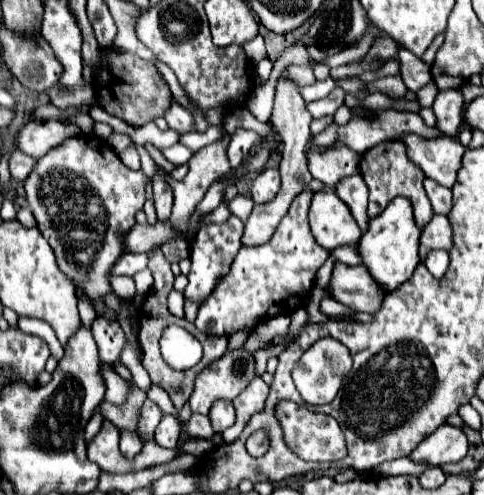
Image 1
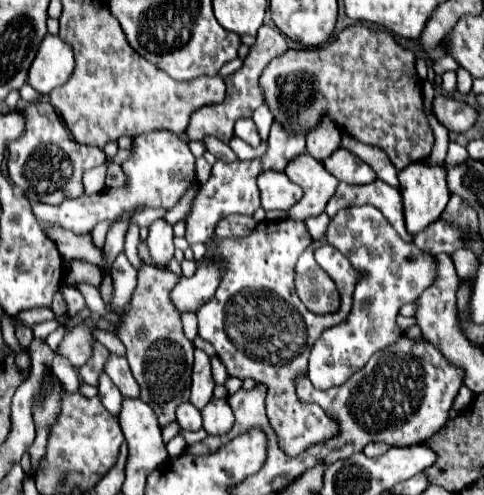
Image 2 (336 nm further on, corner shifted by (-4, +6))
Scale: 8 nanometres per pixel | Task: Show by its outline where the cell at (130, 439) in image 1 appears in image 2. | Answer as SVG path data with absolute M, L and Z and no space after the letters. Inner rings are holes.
M106 372L100 374L98 378L98 396L104 404L104 408L110 412L110 414L118 414L120 412L120 406L122 406L122 394L120 390L114 386L114 382L108 378Z

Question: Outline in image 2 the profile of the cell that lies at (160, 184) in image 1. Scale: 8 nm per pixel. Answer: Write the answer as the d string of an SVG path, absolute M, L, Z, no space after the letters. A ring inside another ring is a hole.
M156 220L150 226L148 234L148 250L152 258L152 266L160 270L168 270L168 262L174 258L174 244L172 244L172 226L164 220Z

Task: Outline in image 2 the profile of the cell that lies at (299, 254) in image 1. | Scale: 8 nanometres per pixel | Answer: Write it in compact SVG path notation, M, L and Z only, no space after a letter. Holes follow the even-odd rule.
M264 220L252 230L252 234L244 238L210 238L206 244L206 254L196 260L200 266L202 262L220 262L224 268L224 274L220 278L220 284L216 288L216 294L212 300L208 300L198 310L198 322L200 322L200 336L208 340L214 348L218 358L228 370L228 376L236 376L240 380L252 378L256 384L264 384L268 388L266 394L266 410L268 418L272 422L272 428L276 430L280 448L290 454L298 456L306 448L310 448L316 442L324 442L338 434L338 424L316 404L304 404L300 402L296 394L296 378L300 374L306 374L308 368L308 356L314 346L314 342L320 338L324 328L340 324L344 318L348 318L352 310L352 290L340 290L340 310L336 314L318 316L312 314L298 298L294 290L294 266L300 254L312 244L312 238L304 226L304 222L294 220Z

